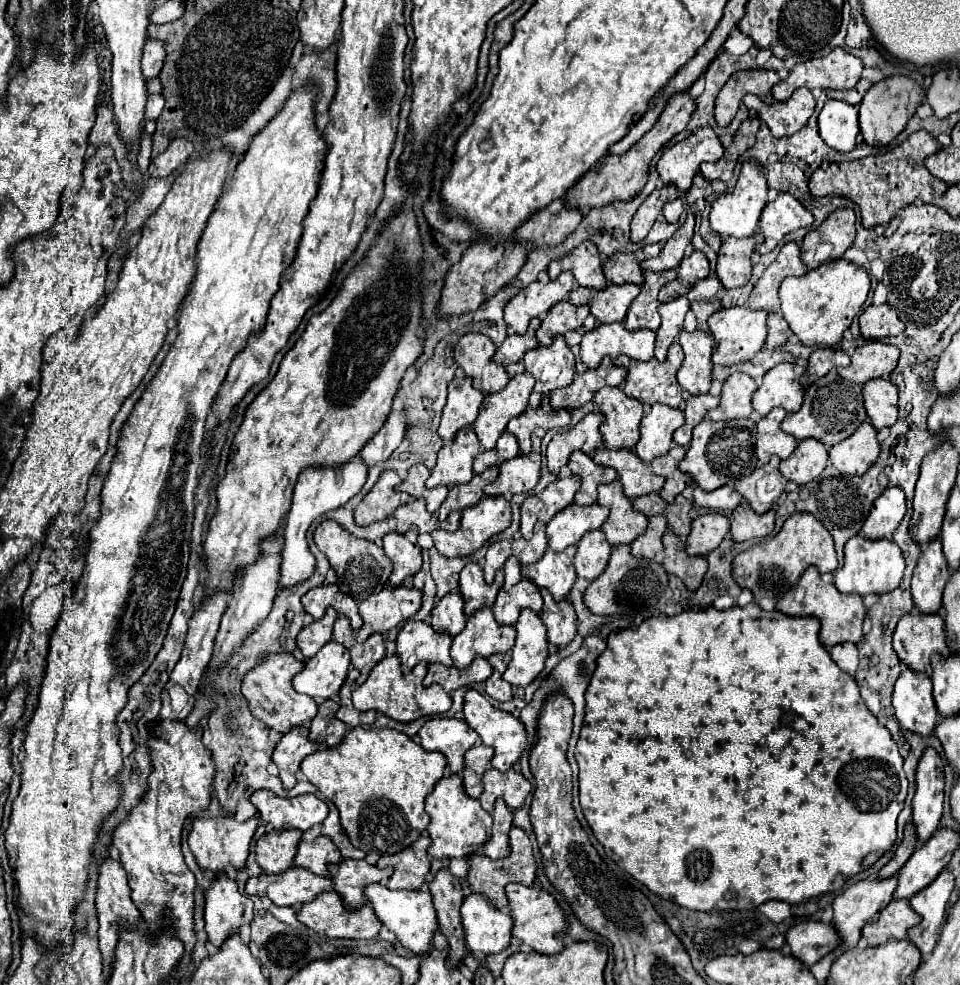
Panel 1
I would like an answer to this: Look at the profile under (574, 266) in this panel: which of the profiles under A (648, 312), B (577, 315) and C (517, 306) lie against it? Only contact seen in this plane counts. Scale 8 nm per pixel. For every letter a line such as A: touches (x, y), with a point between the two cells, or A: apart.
A: apart
B: apart
C: touches (567, 271)

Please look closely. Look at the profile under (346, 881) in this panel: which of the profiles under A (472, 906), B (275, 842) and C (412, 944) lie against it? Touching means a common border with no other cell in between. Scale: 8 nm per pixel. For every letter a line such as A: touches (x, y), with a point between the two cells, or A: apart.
A: apart
B: apart
C: touches (369, 884)

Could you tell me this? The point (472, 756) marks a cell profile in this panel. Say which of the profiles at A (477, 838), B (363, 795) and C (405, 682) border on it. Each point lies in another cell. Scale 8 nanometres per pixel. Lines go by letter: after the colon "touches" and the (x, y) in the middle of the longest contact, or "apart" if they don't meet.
A: touches (464, 789)
B: apart
C: apart

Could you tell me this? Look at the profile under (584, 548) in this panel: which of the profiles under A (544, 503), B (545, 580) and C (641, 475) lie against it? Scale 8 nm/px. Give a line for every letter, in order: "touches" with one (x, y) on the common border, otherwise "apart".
A: apart
B: touches (572, 561)
C: apart

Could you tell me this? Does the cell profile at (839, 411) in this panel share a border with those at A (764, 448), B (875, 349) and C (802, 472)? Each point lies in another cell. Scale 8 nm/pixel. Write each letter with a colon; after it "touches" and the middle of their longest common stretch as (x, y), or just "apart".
A: touches (787, 432)
B: touches (847, 378)
C: touches (816, 440)

